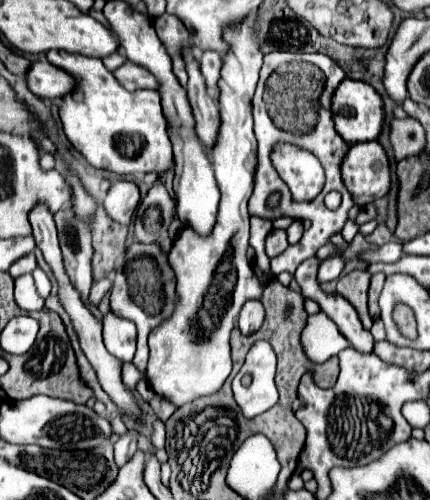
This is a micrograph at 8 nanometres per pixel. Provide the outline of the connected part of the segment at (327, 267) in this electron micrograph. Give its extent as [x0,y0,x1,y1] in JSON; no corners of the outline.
[318,256,344,282]

